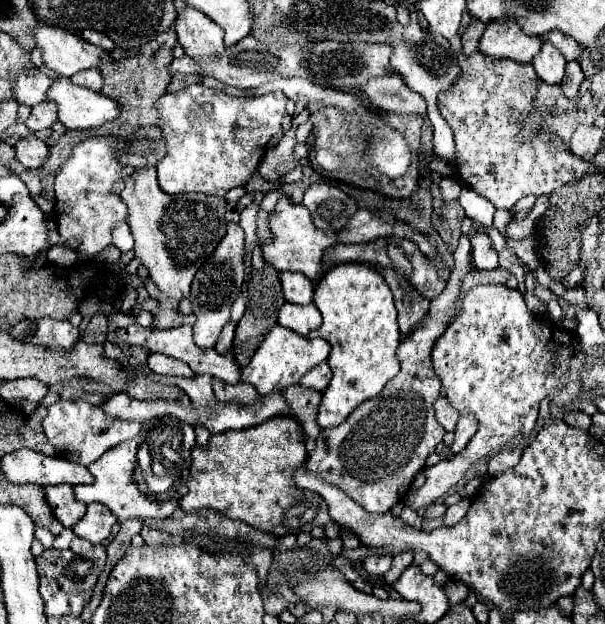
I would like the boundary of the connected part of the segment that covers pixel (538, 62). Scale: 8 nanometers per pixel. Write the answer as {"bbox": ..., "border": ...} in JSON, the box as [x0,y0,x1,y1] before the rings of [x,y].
{"bbox":[533,42,565,84],"border":[[[543,42],[541,52],[533,58],[533,68],[539,76],[539,80],[547,84],[559,84],[565,74],[565,58],[563,54],[549,42]]]}

